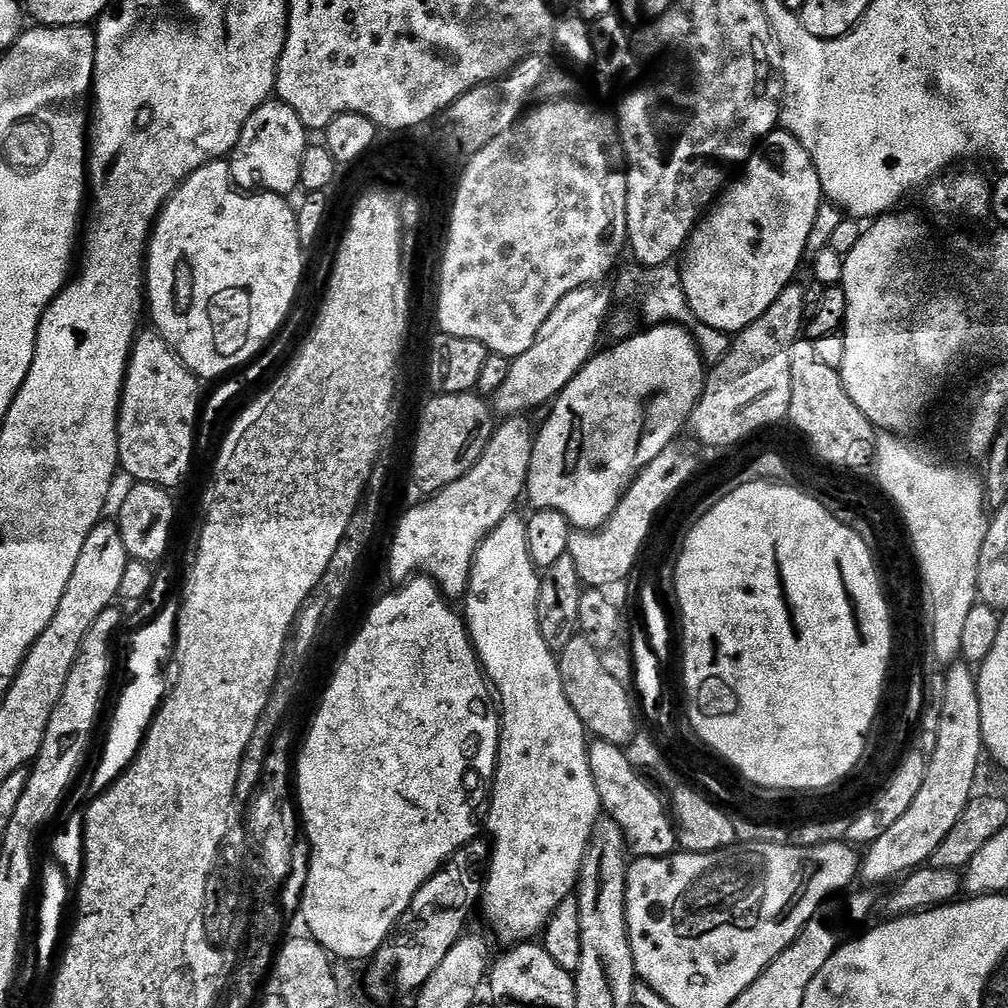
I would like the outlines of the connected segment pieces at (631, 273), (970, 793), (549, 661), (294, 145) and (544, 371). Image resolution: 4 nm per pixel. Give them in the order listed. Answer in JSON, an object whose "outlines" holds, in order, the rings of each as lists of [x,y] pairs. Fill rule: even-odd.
{"outlines":[[[[643,266],[631,267],[621,274],[616,288],[620,292],[625,292],[628,296],[634,295],[639,288],[644,291],[644,297],[640,300],[640,312],[644,315],[645,325],[678,324],[691,326],[690,331],[702,353],[705,365],[715,366],[720,364],[722,358],[726,358],[726,354],[732,349],[733,337],[722,330],[714,330],[710,326],[697,322],[696,316],[686,302],[686,290],[682,290],[680,268],[676,266],[650,269]]],[[[956,662],[951,665],[943,673],[945,678],[945,692],[942,697],[942,716],[941,722],[938,724],[938,730],[936,732],[937,738],[937,749],[927,757],[928,759],[928,769],[926,770],[926,780],[924,785],[922,785],[922,790],[918,793],[918,798],[914,799],[914,804],[910,806],[910,810],[906,811],[906,814],[902,815],[902,818],[899,818],[898,822],[896,822],[892,829],[888,829],[886,834],[882,835],[876,841],[870,844],[870,847],[867,849],[867,852],[863,855],[862,858],[862,880],[865,880],[865,885],[868,886],[876,886],[872,884],[888,884],[891,880],[899,881],[901,878],[908,876],[909,874],[916,871],[917,868],[927,865],[933,854],[938,850],[940,846],[942,846],[942,842],[946,838],[948,834],[950,834],[950,830],[954,830],[954,826],[958,822],[958,818],[962,818],[962,814],[966,810],[966,806],[974,799],[975,793],[975,776],[980,773],[980,767],[982,765],[982,761],[986,756],[986,749],[984,746],[984,739],[982,738],[982,706],[978,702],[978,686],[976,685],[976,677],[977,673],[975,671],[972,672],[967,668],[966,665],[962,664],[963,662]]],[[[516,514],[508,516],[480,545],[480,549],[476,553],[470,585],[471,595],[474,594],[476,597],[469,602],[468,612],[466,611],[466,623],[469,632],[472,633],[472,644],[476,647],[476,655],[480,657],[480,663],[484,666],[491,687],[498,690],[498,704],[502,709],[502,763],[499,765],[499,776],[495,781],[495,784],[497,783],[496,797],[492,800],[492,836],[496,839],[496,845],[492,848],[492,865],[488,868],[488,884],[486,880],[483,885],[482,907],[484,906],[484,916],[488,919],[489,926],[508,943],[508,946],[535,941],[547,929],[556,909],[571,897],[568,896],[571,892],[573,895],[586,868],[584,855],[588,852],[588,843],[591,842],[592,835],[594,835],[593,840],[597,835],[596,823],[599,822],[600,816],[602,820],[600,795],[598,794],[598,786],[594,786],[594,774],[590,768],[590,758],[588,757],[590,736],[578,718],[578,714],[574,714],[574,706],[570,706],[570,702],[566,698],[564,675],[560,673],[560,661],[557,653],[553,652],[548,645],[540,629],[542,619],[542,608],[540,612],[541,573],[532,560],[531,548],[528,545],[528,525],[523,519],[520,521],[518,516]]],[[[270,98],[246,122],[242,134],[238,138],[236,148],[230,153],[230,163],[232,166],[232,183],[241,190],[247,190],[252,194],[262,192],[275,192],[276,195],[287,197],[288,192],[301,187],[300,175],[302,174],[302,160],[306,150],[310,147],[309,129],[305,128],[302,118],[294,114],[290,106],[283,104],[279,98]]],[[[589,286],[587,288],[579,288],[578,290],[571,292],[571,294],[564,299],[563,305],[554,310],[554,314],[552,314],[548,319],[547,331],[545,331],[543,335],[541,335],[539,340],[536,340],[534,342],[534,346],[530,346],[530,350],[526,350],[526,354],[515,357],[515,359],[511,361],[511,372],[508,375],[506,382],[502,386],[502,390],[498,390],[495,396],[491,397],[490,400],[493,409],[495,409],[495,411],[499,413],[499,415],[501,412],[501,417],[516,418],[519,417],[521,414],[528,414],[524,412],[532,412],[535,410],[535,408],[542,407],[543,404],[545,404],[545,406],[551,405],[553,401],[555,401],[557,397],[559,397],[559,394],[563,390],[563,388],[565,388],[565,386],[568,385],[569,382],[573,380],[573,378],[577,376],[582,369],[584,369],[585,364],[587,364],[588,361],[592,359],[594,353],[597,351],[596,343],[598,343],[600,340],[600,331],[602,331],[603,333],[605,331],[606,325],[609,323],[610,309],[608,310],[608,307],[610,307],[612,304],[611,298],[608,297],[606,293],[596,291],[600,290],[597,290],[595,287]]]]}

